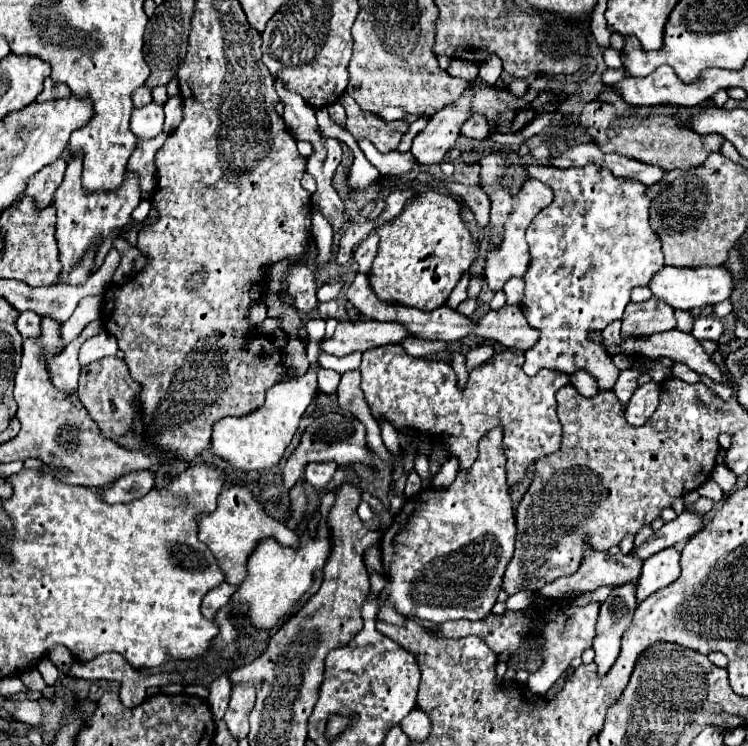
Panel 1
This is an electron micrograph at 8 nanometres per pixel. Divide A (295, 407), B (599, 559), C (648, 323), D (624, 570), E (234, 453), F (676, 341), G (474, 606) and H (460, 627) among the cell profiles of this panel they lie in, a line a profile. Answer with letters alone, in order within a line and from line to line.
A E
B D
C
F
G
H

